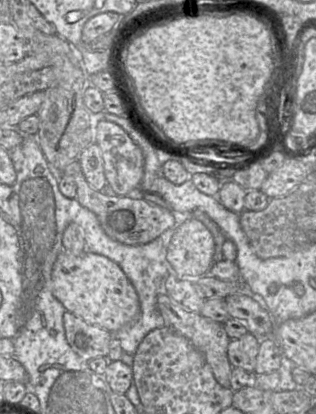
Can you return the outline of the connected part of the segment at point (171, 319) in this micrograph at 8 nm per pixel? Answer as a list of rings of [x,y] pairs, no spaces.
[[[167,294],[157,297],[157,309],[164,319],[165,326],[187,338],[204,356],[210,365],[216,381],[223,387],[230,387],[230,372],[233,368],[227,356],[230,338],[223,324],[208,319],[200,313],[191,312],[171,299]]]

